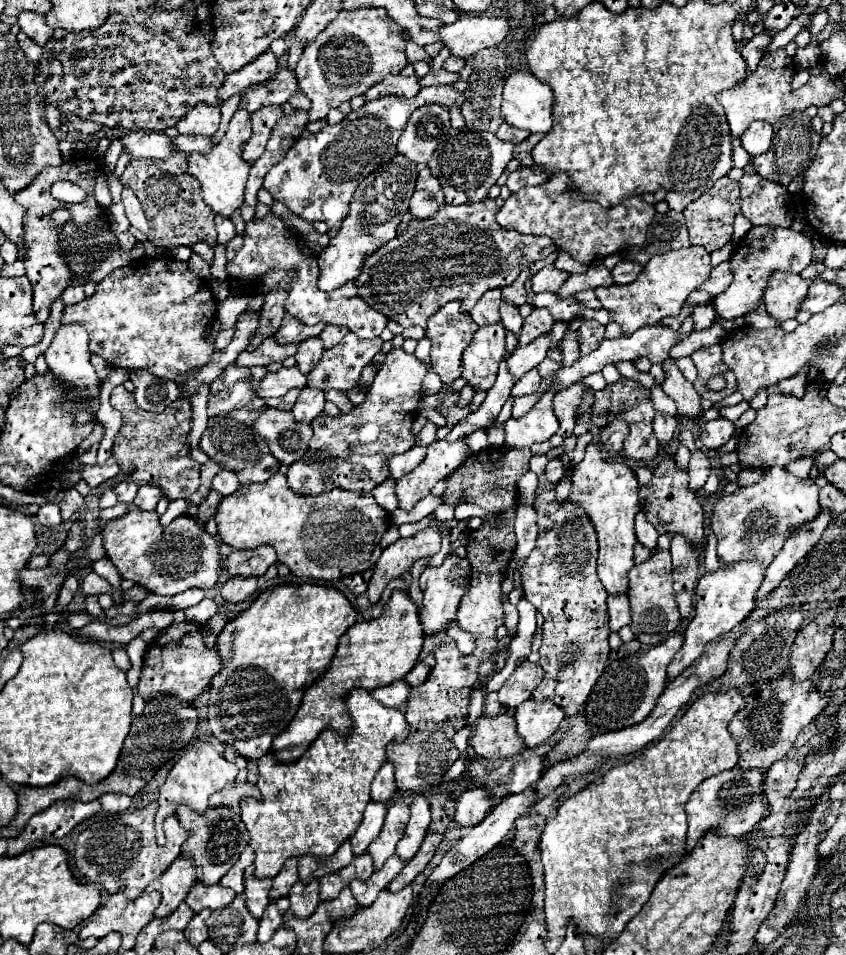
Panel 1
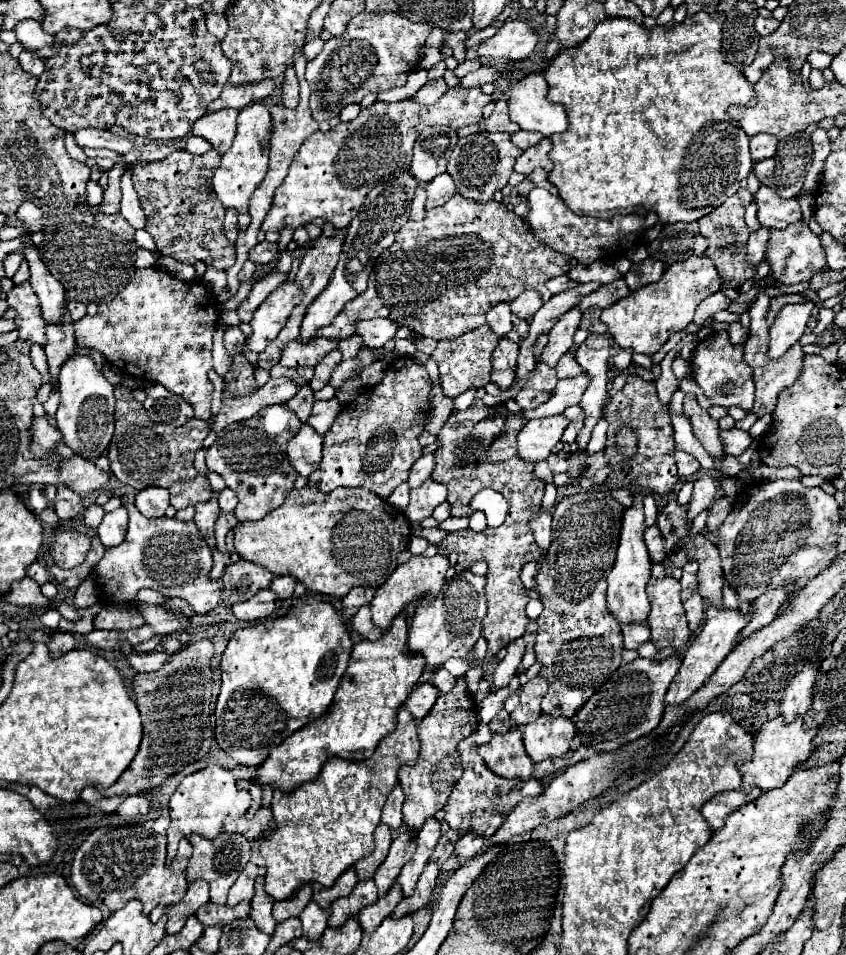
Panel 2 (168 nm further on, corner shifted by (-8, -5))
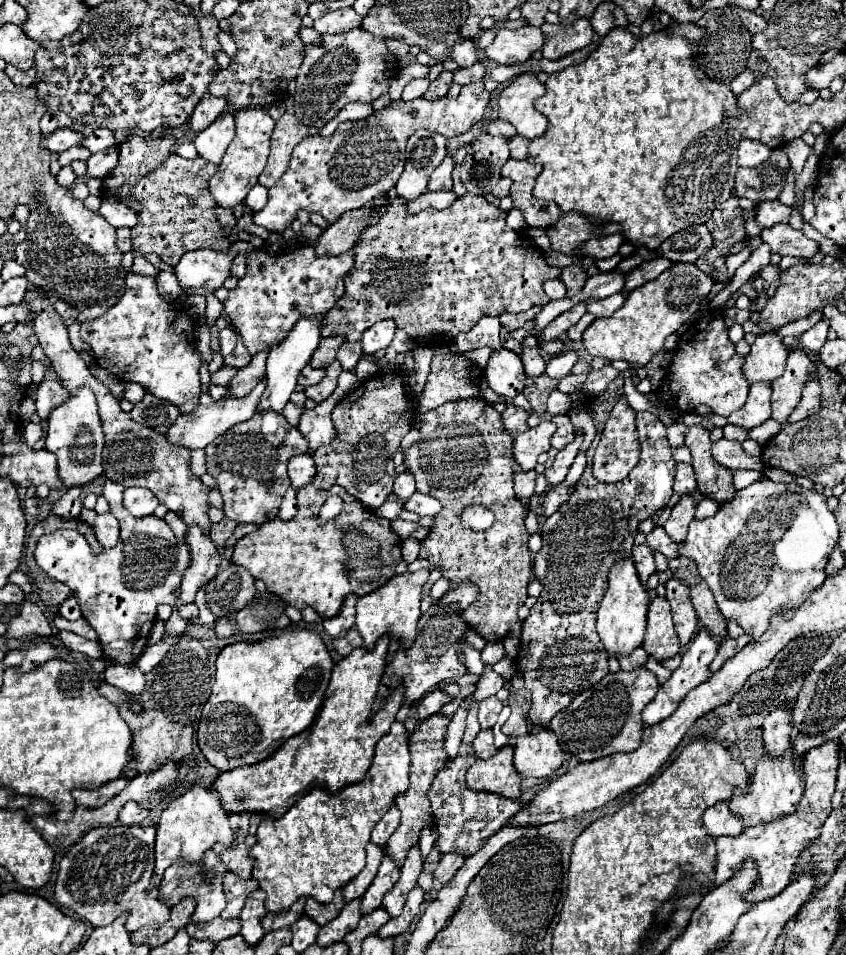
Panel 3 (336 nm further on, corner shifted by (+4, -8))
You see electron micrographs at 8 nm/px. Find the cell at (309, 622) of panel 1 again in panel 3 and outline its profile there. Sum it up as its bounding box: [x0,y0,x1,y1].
[198,629,334,771]

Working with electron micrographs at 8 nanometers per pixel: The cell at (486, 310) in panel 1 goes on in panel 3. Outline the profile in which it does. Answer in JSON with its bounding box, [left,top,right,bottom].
[454,317,502,353]

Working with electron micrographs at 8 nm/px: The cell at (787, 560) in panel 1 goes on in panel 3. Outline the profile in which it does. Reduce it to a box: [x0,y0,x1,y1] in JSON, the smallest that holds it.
[710,635,752,673]

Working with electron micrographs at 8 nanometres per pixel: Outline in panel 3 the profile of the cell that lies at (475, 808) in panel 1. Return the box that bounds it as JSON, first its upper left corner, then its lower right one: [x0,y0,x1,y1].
[434,855,464,885]

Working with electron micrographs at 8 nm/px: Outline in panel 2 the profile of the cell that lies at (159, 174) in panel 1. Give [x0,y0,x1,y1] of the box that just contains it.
[132,150,234,270]

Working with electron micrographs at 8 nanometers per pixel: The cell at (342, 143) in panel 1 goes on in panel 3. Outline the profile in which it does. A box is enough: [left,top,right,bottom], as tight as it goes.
[252,81,490,233]

